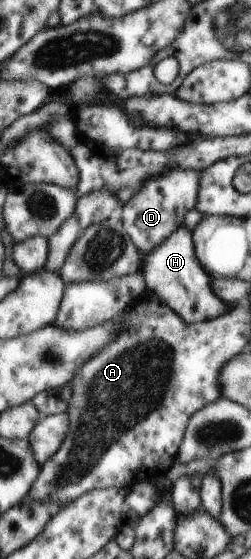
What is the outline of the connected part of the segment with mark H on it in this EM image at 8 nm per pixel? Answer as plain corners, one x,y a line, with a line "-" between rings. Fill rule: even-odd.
185,225
171,234
158,249
151,250
151,254
144,255
142,262
142,268
139,271
145,278
147,290
155,290
155,294
159,294
159,298
163,298
163,302
171,302
171,306
175,306
175,310
179,310
179,314
183,314
185,322
201,322
207,318
215,318
225,312
225,306
232,308
227,302
223,304
215,296
214,280
199,262
197,252
194,250
193,232

